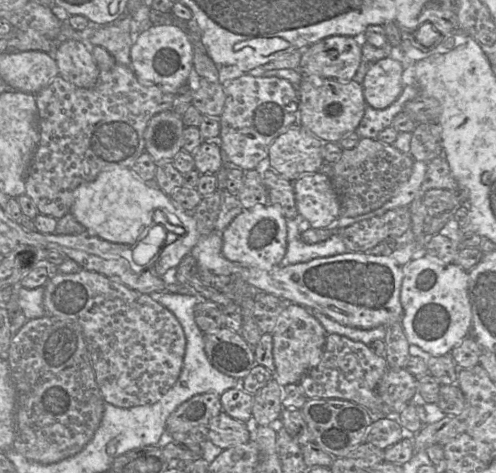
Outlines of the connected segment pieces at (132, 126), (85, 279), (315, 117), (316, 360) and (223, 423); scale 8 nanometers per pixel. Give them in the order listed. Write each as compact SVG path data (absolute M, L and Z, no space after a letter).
M116 63L113 67L108 70L100 70L99 78L97 83L91 88L81 88L78 87L60 75L56 76L47 86L42 88L35 94L36 104L38 108L38 121L39 121L39 133L40 133L40 141L38 148L33 156L32 162L28 169L28 174L25 180L25 194L29 196L39 213L54 217L56 219L62 218L64 215L70 212L73 199L74 199L74 191L75 189L85 182L93 181L99 172L101 172L104 168L108 167L126 167L131 168L136 161L136 159L144 152L145 150L145 139L144 132L147 127L149 120L157 113L164 110L172 110L173 102L180 91L184 89L184 86L178 90L171 87L162 87L160 85L145 85L141 83L136 77L132 67L128 67L125 65L121 65Z
M82 268L77 273L58 273L50 278L44 285L43 304L45 316L73 321L81 327L95 380L105 402L120 408L153 404L178 380L186 350L184 331L173 313L148 294Z
M315 75L302 76L297 88L299 98L298 123L323 142L335 142L355 132L361 122L366 101L363 87L354 80L338 82Z
M296 303L286 304L272 333L273 357L276 366L274 379L281 387L299 383L308 371L320 363L326 336L327 332L324 327L306 307Z
M222 411L209 425L210 442L224 450L250 441L250 433L245 422L239 421Z

